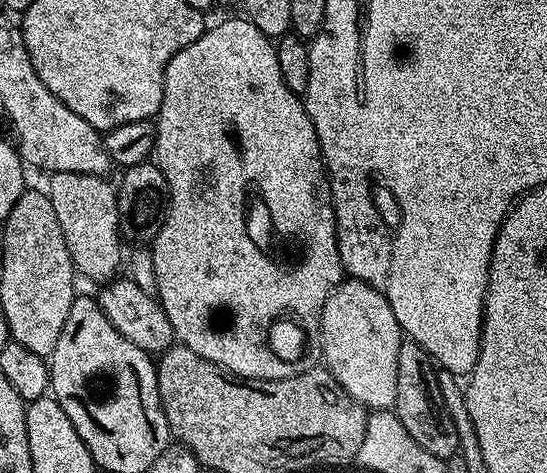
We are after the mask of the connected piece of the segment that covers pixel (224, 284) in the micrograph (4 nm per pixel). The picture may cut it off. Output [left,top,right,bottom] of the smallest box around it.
[151,16,343,380]

